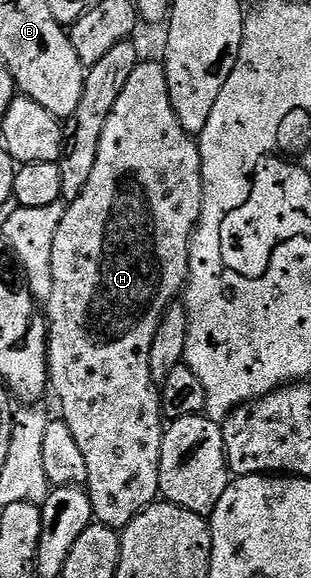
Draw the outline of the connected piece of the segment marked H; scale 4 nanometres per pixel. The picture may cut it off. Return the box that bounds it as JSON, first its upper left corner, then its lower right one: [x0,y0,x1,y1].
[46,61,204,528]

